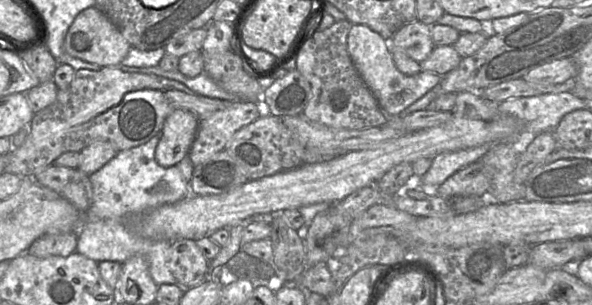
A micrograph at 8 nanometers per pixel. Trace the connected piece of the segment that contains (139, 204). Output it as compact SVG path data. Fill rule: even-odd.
M160 133L140 146L119 151L102 168L90 175L93 200L83 216L82 225L77 230L76 251L97 263L113 261L123 264L132 256L141 255L147 259L150 274L158 286L179 285L167 267L167 252L171 242L147 239L136 233L136 225L144 214L159 206L177 203L191 195L190 180L194 165L189 155L177 165L163 167L155 159L159 140ZM160 181L169 184L169 192L156 191L155 187Z

